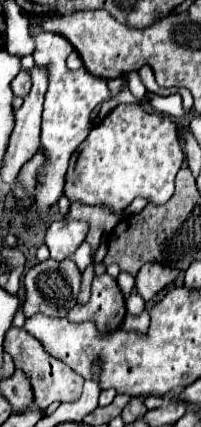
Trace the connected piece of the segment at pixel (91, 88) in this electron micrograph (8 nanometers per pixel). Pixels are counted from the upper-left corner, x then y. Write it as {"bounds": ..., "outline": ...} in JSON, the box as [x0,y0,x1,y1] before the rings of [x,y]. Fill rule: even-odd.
{"bounds":[30,18,110,220],"outline":[[[30,18],[30,36],[36,44],[34,48],[34,60],[40,66],[48,66],[50,72],[50,84],[44,100],[44,112],[42,112],[42,146],[48,150],[48,170],[44,170],[44,182],[40,182],[40,190],[36,194],[36,212],[40,220],[46,220],[48,208],[64,194],[64,176],[68,170],[70,158],[80,142],[88,136],[92,124],[90,124],[90,112],[96,108],[96,104],[110,100],[110,90],[106,80],[96,78],[88,74],[88,70],[68,70],[66,68],[66,56],[70,54],[72,44],[66,42],[60,34],[42,30],[40,18]]]}

